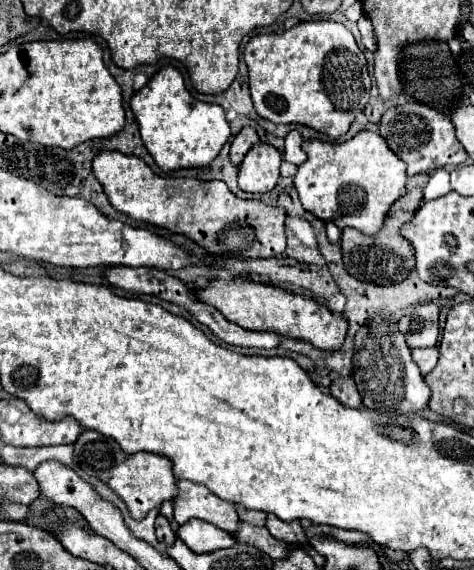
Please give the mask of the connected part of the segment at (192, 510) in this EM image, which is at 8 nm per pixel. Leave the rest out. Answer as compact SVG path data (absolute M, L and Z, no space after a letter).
M178 481L178 497L174 501L174 519L178 525L184 525L188 519L208 521L230 535L238 533L238 513L234 503L216 497L204 485L192 481Z

